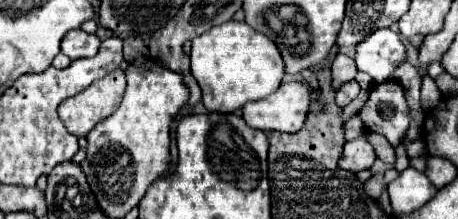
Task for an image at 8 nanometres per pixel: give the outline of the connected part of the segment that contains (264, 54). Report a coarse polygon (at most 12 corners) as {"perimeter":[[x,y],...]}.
{"perimeter":[[230,20],[192,40],[208,112],[270,96],[276,44]]}

